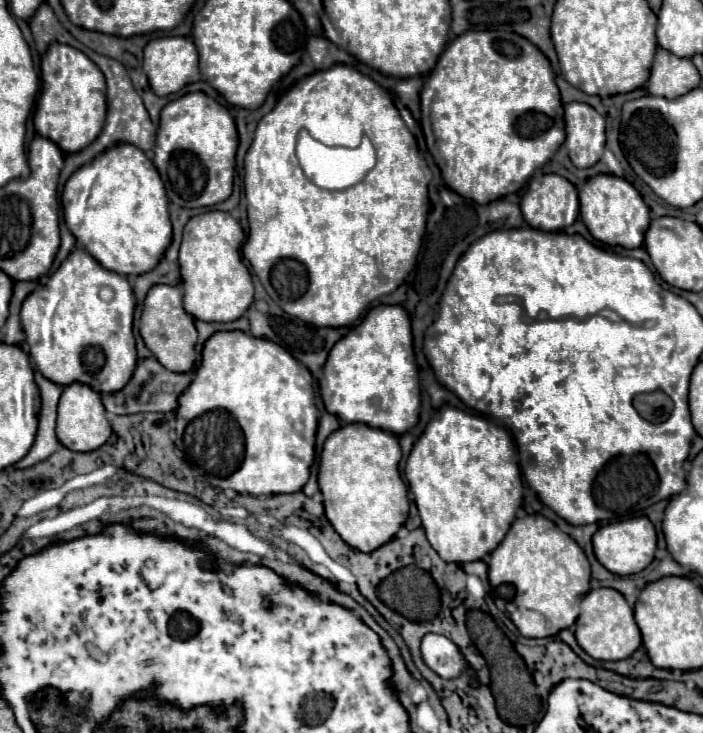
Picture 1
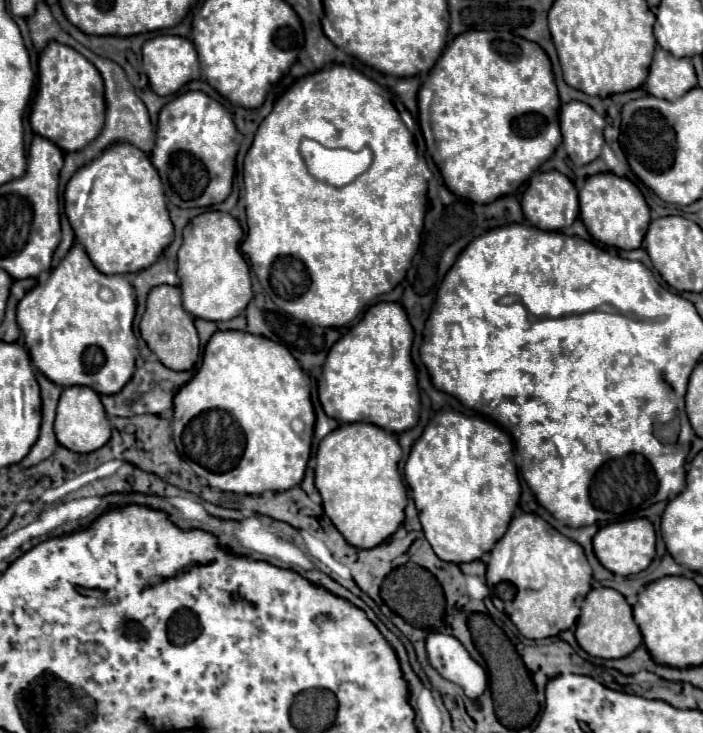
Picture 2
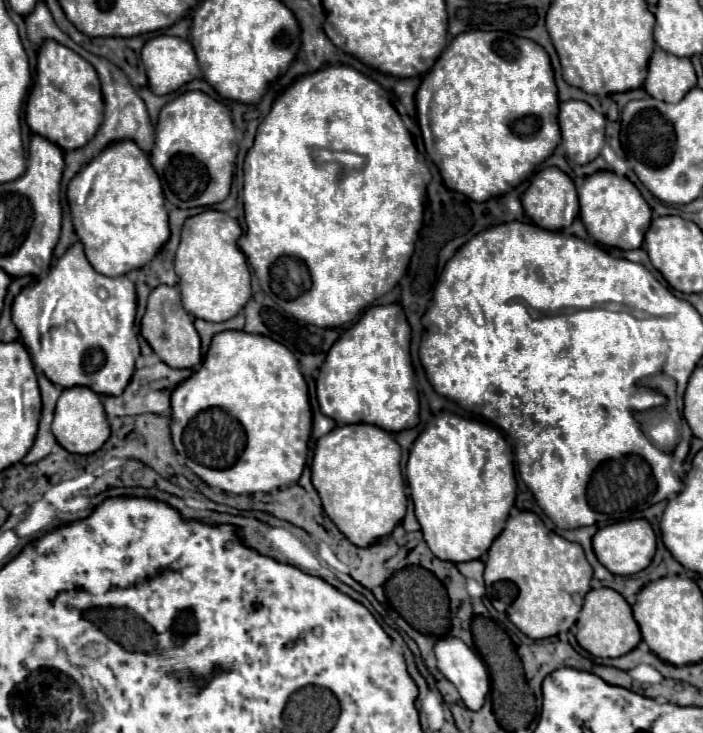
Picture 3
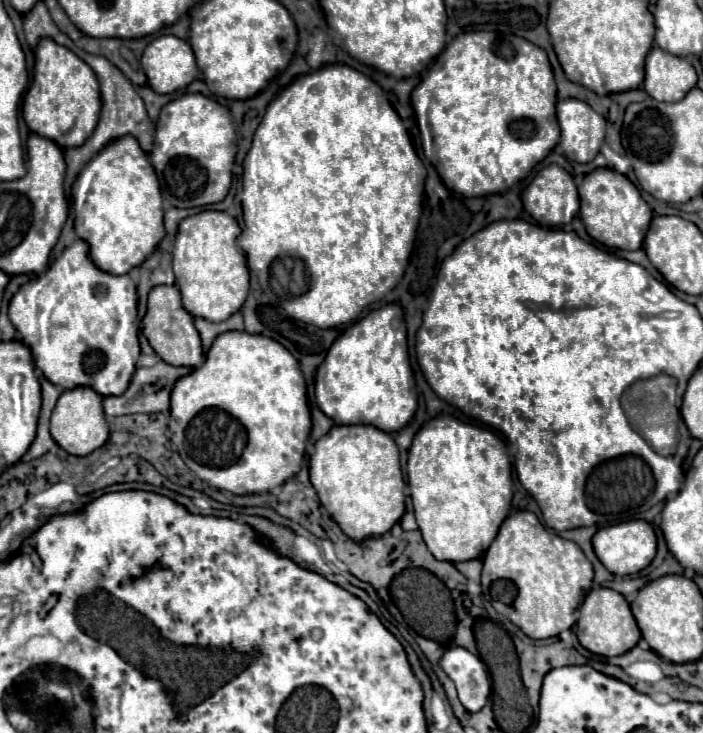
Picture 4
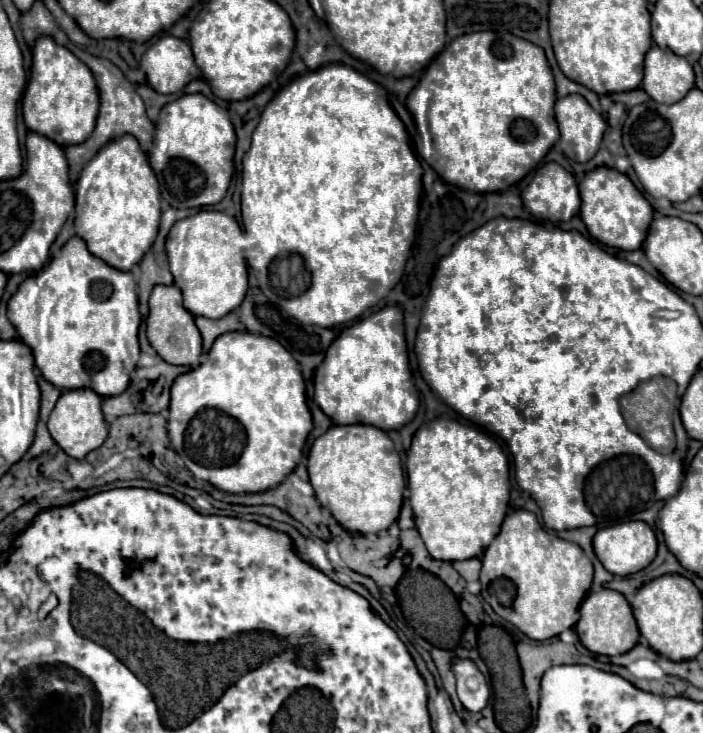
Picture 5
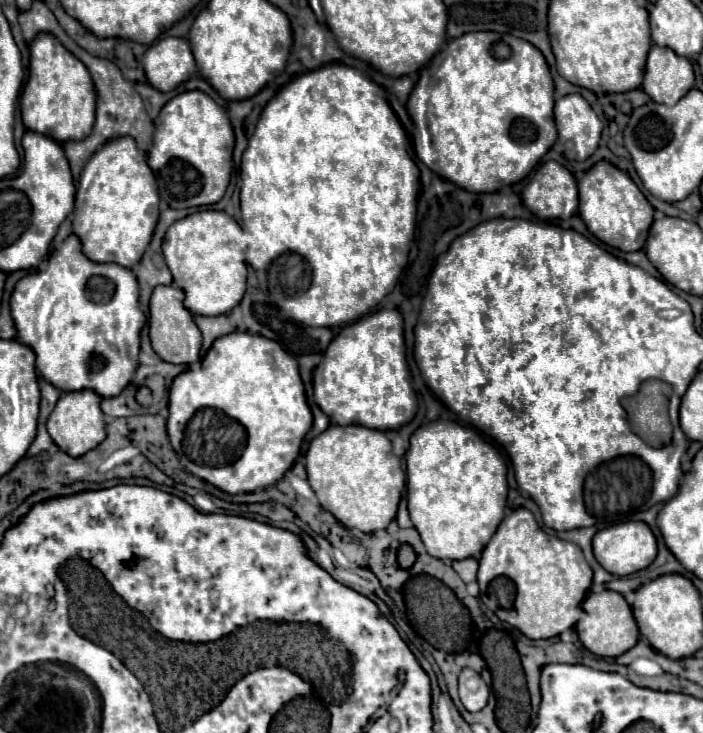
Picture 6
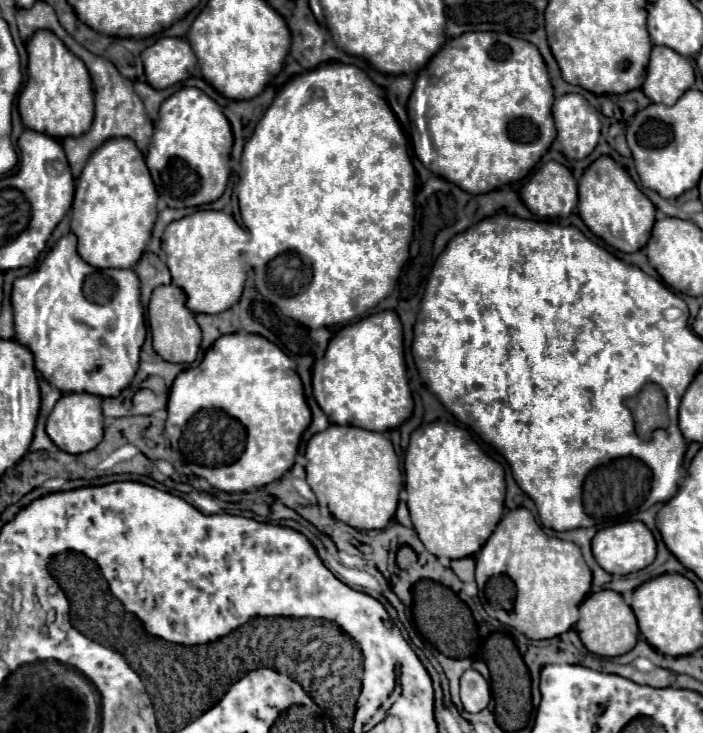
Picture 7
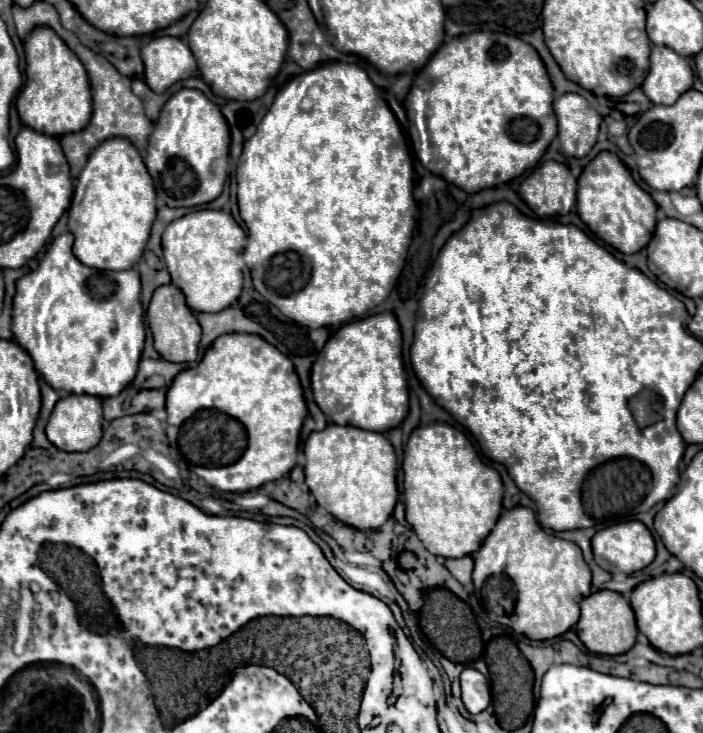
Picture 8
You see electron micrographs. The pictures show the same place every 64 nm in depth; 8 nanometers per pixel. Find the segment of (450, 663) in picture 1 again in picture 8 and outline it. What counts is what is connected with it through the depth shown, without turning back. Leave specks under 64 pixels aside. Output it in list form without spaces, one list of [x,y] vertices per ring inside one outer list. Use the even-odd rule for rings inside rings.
[[[466,668],[460,674],[460,684],[462,684],[462,702],[470,714],[478,714],[486,710],[490,704],[490,684],[488,680],[472,668]]]

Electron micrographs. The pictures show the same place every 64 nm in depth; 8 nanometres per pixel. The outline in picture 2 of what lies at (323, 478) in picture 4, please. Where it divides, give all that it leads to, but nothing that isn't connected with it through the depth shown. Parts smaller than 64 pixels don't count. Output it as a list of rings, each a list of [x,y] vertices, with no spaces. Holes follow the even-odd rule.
[[[342,424],[330,432],[318,446],[316,454],[316,488],[322,496],[322,506],[326,516],[338,528],[338,532],[356,548],[374,548],[390,538],[398,526],[404,522],[404,508],[408,504],[406,486],[398,472],[398,460],[402,458],[402,448],[394,434],[376,428],[374,424]]]

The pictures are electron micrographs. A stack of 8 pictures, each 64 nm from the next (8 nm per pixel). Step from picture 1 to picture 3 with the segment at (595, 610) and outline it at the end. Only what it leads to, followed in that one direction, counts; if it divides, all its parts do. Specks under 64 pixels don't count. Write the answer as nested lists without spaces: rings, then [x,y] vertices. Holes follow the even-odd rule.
[[[598,588],[598,590],[590,590],[584,598],[584,606],[576,622],[576,640],[592,656],[618,658],[630,652],[632,648],[636,648],[642,636],[636,620],[632,618],[632,610],[628,602],[612,588]]]

